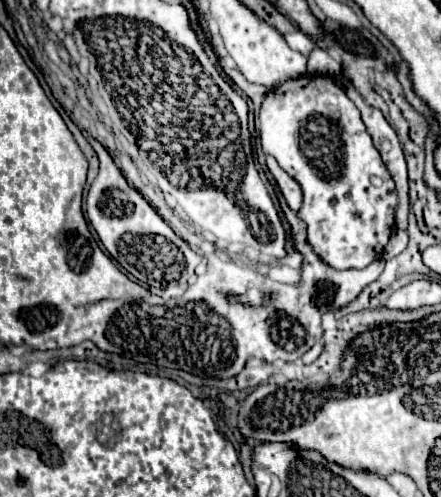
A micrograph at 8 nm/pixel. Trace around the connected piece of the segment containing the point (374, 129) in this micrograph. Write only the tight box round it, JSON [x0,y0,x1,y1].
[346,85,408,229]

